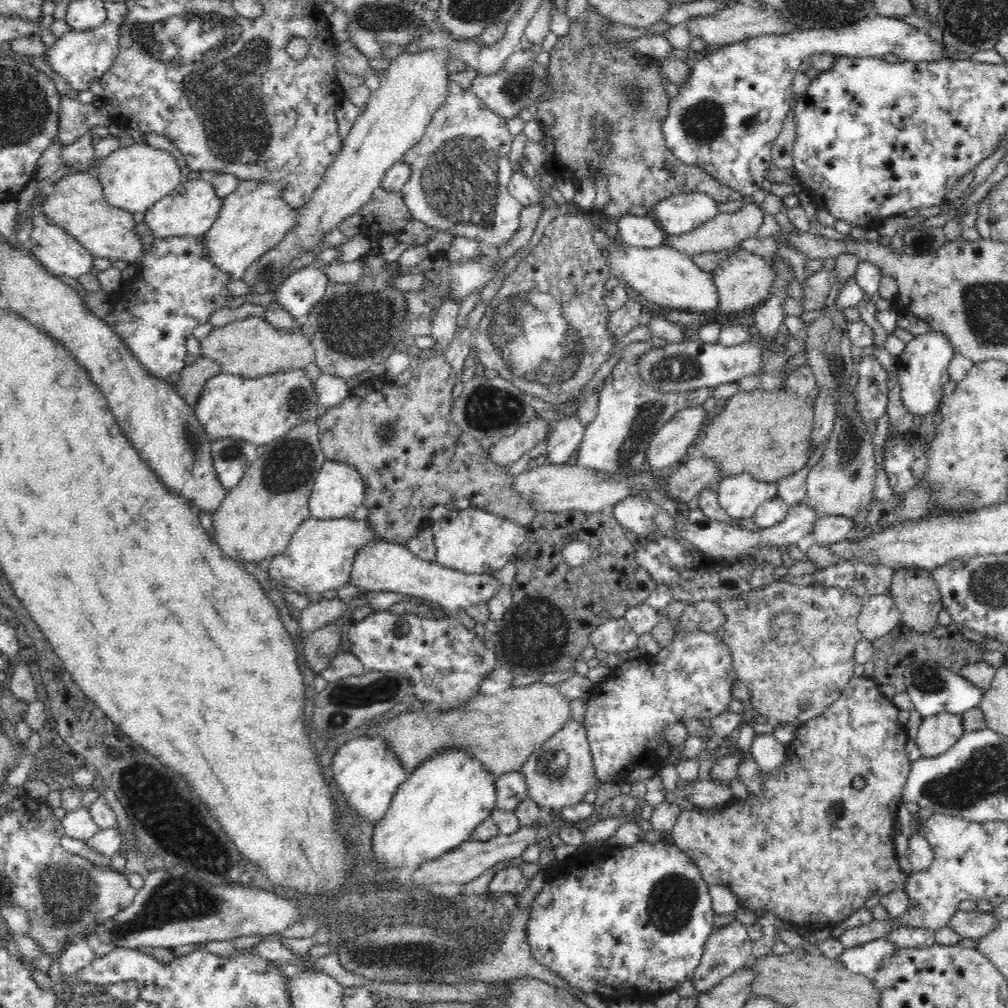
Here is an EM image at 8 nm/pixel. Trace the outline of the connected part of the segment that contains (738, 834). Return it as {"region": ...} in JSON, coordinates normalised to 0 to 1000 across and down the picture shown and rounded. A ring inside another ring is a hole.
{"region":[[[858,670],[847,672],[842,681],[837,685],[833,693],[821,702],[815,710],[802,714],[797,719],[792,719],[790,724],[790,734],[782,738],[782,758],[774,764],[758,767],[758,781],[760,786],[752,789],[742,789],[739,794],[729,793],[726,798],[714,803],[678,803],[673,810],[670,821],[666,825],[665,834],[671,836],[679,846],[683,846],[685,852],[692,858],[696,871],[702,877],[714,877],[724,880],[734,899],[750,907],[755,905],[768,905],[775,910],[780,910],[780,915],[787,915],[798,923],[809,927],[813,923],[827,920],[829,917],[839,915],[845,910],[845,906],[857,901],[859,893],[867,889],[875,889],[880,885],[897,882],[901,873],[901,868],[892,859],[888,844],[887,830],[889,827],[889,817],[887,813],[892,801],[895,799],[895,785],[899,771],[901,770],[904,755],[899,747],[899,736],[901,736],[901,723],[891,713],[892,702],[873,687],[872,679],[867,673]],[[853,770],[857,772],[859,780],[847,782],[847,772]]]}

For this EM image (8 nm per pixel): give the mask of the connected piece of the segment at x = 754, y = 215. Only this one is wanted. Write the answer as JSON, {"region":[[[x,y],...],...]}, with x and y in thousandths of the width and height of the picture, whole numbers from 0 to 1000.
{"region":[[[735,202],[730,206],[717,207],[707,218],[702,219],[694,226],[683,230],[683,232],[662,233],[659,242],[673,247],[683,253],[694,252],[697,250],[712,250],[721,246],[726,246],[736,238],[742,236],[750,236],[756,222],[758,222],[759,209],[755,206],[754,202]]]}

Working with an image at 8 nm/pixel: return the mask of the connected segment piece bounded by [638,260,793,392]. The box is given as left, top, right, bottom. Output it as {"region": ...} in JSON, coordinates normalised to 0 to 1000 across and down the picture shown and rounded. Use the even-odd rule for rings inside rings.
{"region":[[[762,259],[772,269],[772,278],[768,280],[766,294],[762,294],[762,298],[758,298],[756,304],[747,313],[750,331],[744,337],[738,341],[730,341],[730,343],[717,343],[712,340],[700,341],[698,338],[690,336],[684,339],[663,340],[658,345],[647,345],[633,355],[633,360],[635,360],[633,366],[639,374],[639,378],[665,389],[690,387],[702,382],[712,383],[712,381],[722,381],[722,379],[730,380],[732,377],[738,377],[738,375],[743,377],[747,373],[758,373],[760,371],[760,367],[758,367],[760,353],[776,348],[777,335],[774,330],[778,313],[776,304],[782,295],[781,277],[784,272],[787,272],[787,270],[781,269],[777,260]]]}

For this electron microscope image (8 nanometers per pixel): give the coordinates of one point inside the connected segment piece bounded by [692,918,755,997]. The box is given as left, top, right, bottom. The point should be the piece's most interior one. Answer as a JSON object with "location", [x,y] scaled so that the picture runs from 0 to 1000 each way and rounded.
{"location":[723,940]}

